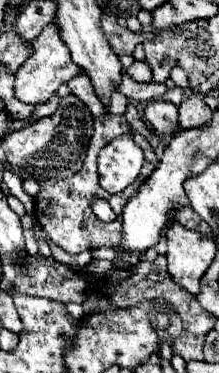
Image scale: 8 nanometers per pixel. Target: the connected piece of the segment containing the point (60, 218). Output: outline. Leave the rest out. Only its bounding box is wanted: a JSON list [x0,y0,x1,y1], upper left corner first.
[35,114,159,254]

